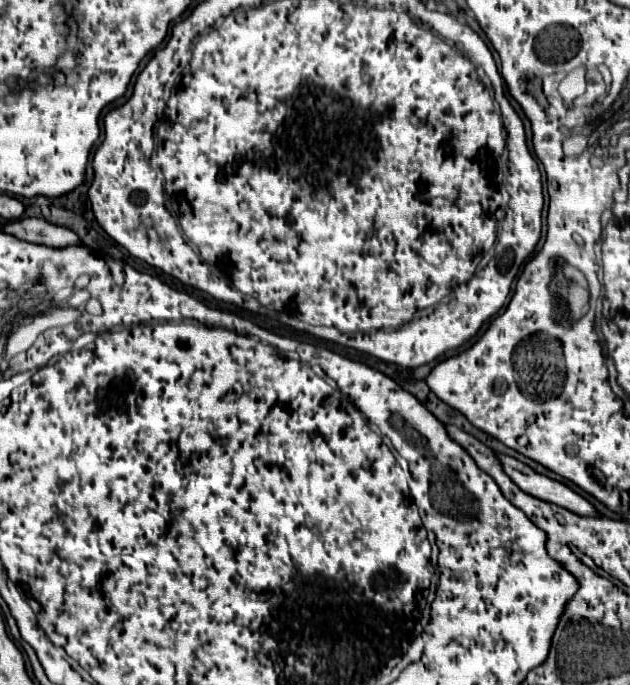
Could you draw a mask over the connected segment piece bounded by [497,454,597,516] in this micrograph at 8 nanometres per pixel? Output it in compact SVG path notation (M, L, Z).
M497 454L497 458L501 460L501 468L505 468L505 474L523 490L529 492L531 496L545 500L545 502L553 502L557 506L563 506L575 514L581 516L595 516L595 508L581 498L577 492L573 492L571 488L567 488L565 484L551 480L547 476L537 474L535 470L531 470L529 466L525 466L523 462L505 456L505 454Z

